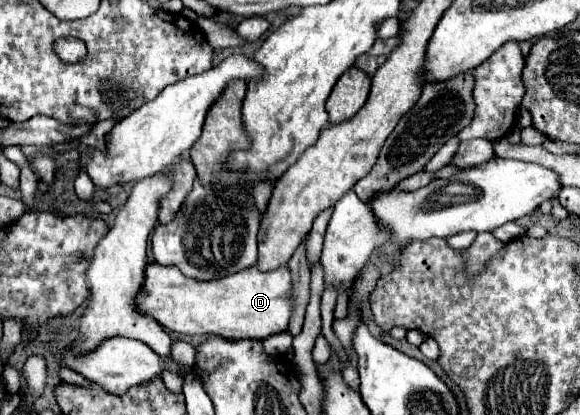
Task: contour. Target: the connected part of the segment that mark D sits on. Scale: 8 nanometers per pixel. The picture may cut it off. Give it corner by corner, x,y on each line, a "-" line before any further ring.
155,262
145,268
139,308
171,332
215,334
227,340
265,340
287,330
293,312
291,274
289,268
261,272
251,266
219,280
201,282
183,276
175,266
161,266

